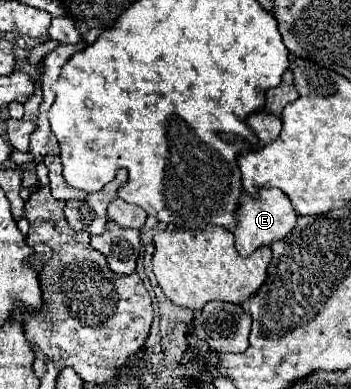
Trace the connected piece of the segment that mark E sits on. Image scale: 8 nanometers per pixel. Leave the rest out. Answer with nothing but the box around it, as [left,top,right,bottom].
[232,188,298,256]

